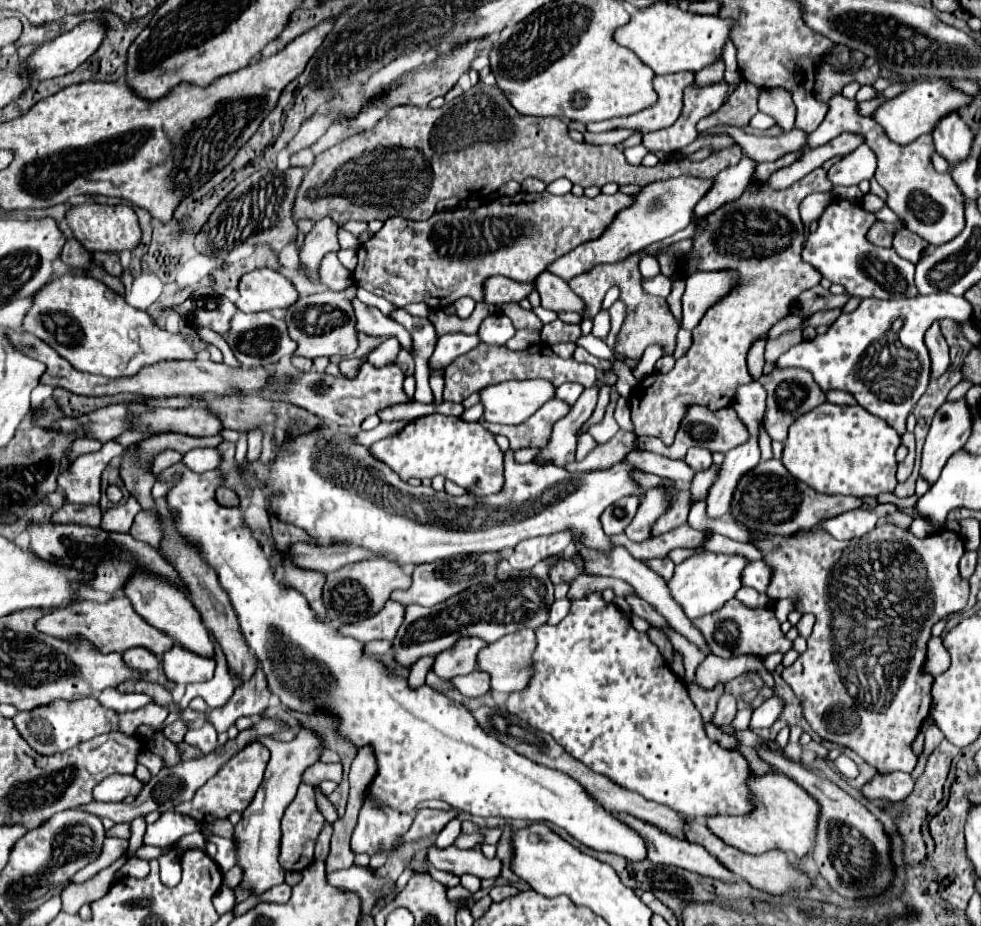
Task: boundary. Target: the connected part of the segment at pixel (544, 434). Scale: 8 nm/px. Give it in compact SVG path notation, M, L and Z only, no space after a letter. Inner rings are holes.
M555 398L545 402L533 416L529 416L525 422L515 424L515 426L503 426L503 424L489 424L485 420L479 420L479 424L493 432L509 438L511 450L521 450L521 448L539 448L545 446L549 438L549 430L557 418L563 418L571 406L565 406L565 402L557 402Z

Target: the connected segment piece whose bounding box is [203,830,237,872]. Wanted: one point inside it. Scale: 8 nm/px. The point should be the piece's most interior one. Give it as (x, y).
(224, 858)

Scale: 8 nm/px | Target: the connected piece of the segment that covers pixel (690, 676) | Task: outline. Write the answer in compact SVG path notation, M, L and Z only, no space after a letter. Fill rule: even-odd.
M665 628L663 634L671 640L671 644L675 646L675 650L679 650L679 654L681 654L683 660L685 660L685 674L683 674L683 678L689 680L689 682L695 680L695 670L697 670L697 666L705 660L705 654L701 654L701 652L697 650L697 646L693 646L691 642L687 642L681 634L677 634L677 632L671 630L671 628Z

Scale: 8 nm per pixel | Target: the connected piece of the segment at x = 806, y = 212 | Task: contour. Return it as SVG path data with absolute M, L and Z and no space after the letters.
M813 192L813 194L809 194L809 196L801 202L801 218L803 218L805 228L804 243L807 242L810 234L809 225L811 220L817 220L817 218L823 214L825 206L829 206L831 200L833 200L831 192Z

